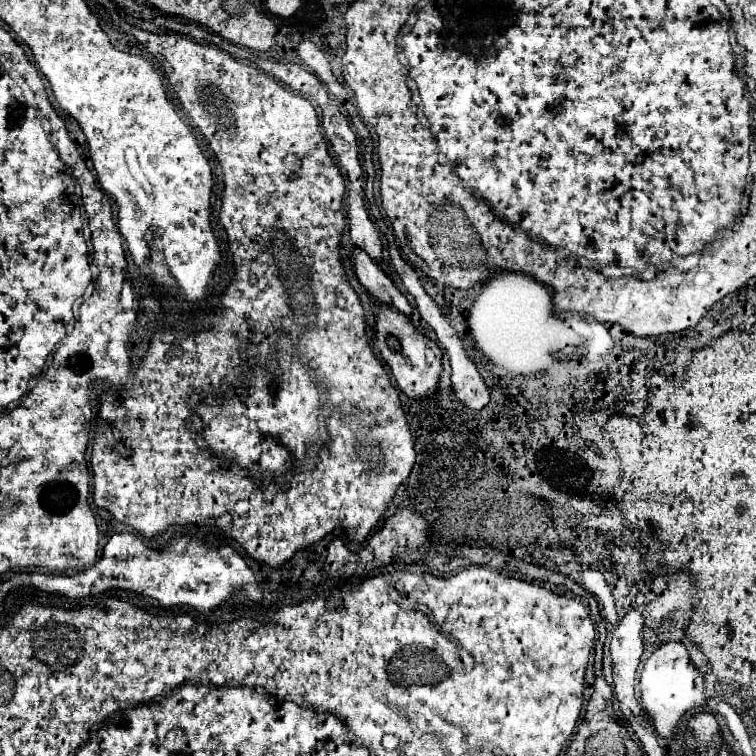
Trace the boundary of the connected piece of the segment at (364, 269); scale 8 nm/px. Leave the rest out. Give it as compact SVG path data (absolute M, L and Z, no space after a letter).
M353 249L351 263L359 283L381 303L393 303L401 313L411 315L411 305L405 295L393 285L393 281L381 271L381 267L363 251Z

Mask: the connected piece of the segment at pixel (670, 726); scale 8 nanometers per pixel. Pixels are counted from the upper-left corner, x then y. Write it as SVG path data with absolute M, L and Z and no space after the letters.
M669 641L669 643L663 643L657 651L653 651L653 655L645 661L643 671L641 671L643 709L647 711L655 731L661 737L673 737L675 735L675 723L681 723L681 687L699 687L699 691L695 691L695 693L701 697L701 701L707 701L703 677L693 667L685 645Z

